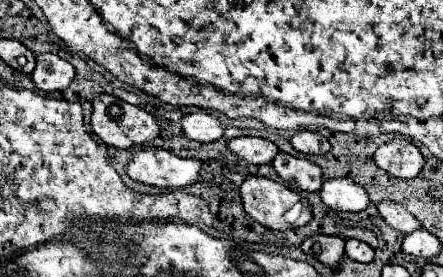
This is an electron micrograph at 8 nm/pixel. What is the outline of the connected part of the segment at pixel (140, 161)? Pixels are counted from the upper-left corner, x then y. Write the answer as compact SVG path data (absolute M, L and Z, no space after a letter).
M138 148L126 174L142 184L158 188L182 188L200 180L200 160L178 158L164 148Z

